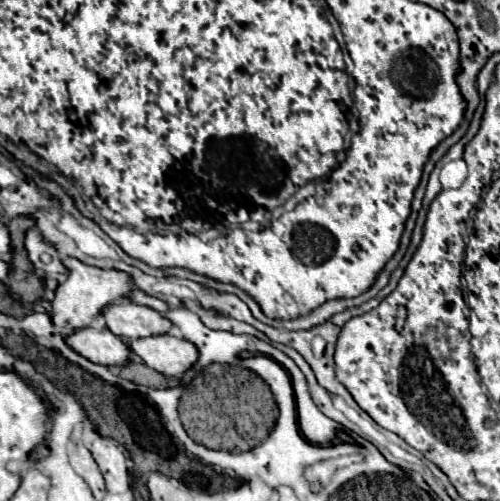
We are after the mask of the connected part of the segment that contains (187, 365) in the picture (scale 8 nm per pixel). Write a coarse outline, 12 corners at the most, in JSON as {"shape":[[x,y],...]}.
{"shape":[[173,335],[127,341],[145,365],[185,375],[199,349]]}

